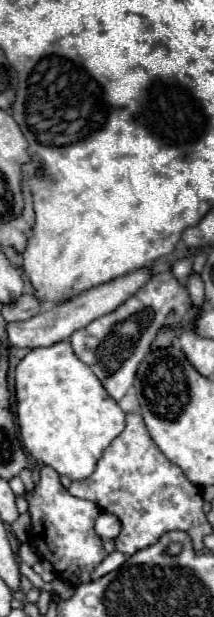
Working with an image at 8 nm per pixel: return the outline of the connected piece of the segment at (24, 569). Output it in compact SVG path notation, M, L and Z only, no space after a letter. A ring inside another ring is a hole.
M16 554L16 560L18 560L18 566L20 566L20 572L22 572L22 574L24 574L24 576L26 576L26 578L28 578L28 580L30 580L30 582L36 586L36 588L46 590L46 586L48 586L48 584L46 584L46 582L44 582L44 580L42 580L42 578L40 578L40 576L38 576L38 574L36 574L36 572L30 568L30 566L26 566L26 564L22 562L20 554Z

